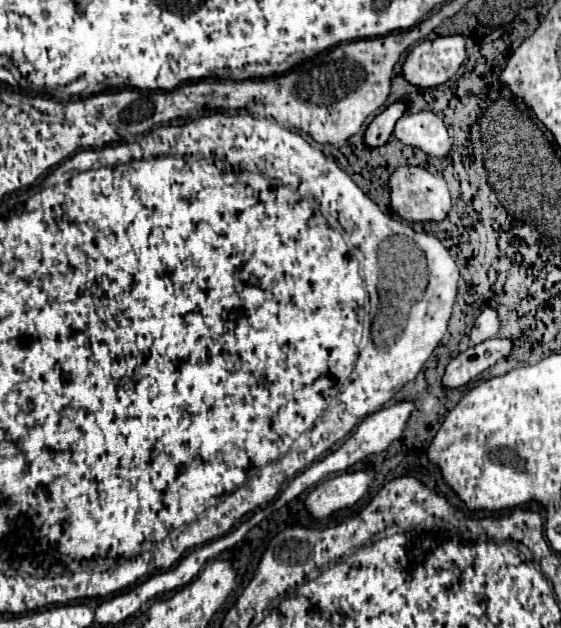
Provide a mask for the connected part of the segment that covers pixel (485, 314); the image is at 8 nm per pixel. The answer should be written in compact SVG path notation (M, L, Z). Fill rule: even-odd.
M490 307L484 309L480 313L480 317L476 319L472 331L470 331L470 341L476 345L476 343L482 343L482 341L494 337L498 333L498 325L500 325L498 313L494 309L490 309Z

